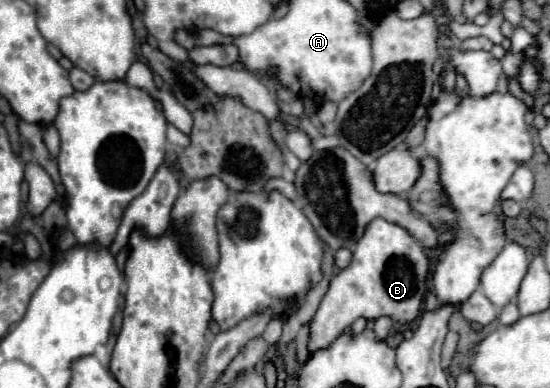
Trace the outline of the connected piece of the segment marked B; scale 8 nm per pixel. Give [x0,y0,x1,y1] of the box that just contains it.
[309,218,427,350]

